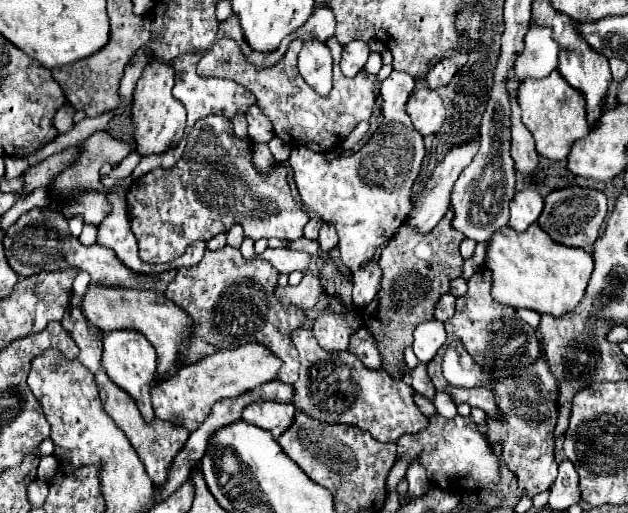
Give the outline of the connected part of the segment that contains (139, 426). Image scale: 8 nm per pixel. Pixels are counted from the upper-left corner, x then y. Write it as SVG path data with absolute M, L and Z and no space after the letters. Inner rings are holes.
M100 368L100 372L96 372L94 378L96 378L96 386L98 386L98 392L100 392L104 410L110 414L110 418L116 422L116 426L122 428L122 432L126 434L126 438L130 440L130 444L138 452L138 456L140 456L140 460L142 460L142 464L146 468L146 474L152 478L152 482L156 486L164 484L166 482L166 476L168 476L168 468L170 468L174 456L186 444L190 432L186 428L168 424L166 420L154 420L152 424L146 424L142 420L142 416L140 416L134 400L128 396L128 392L124 392L116 384L112 384L112 380L108 380L108 374L104 372L104 368Z

